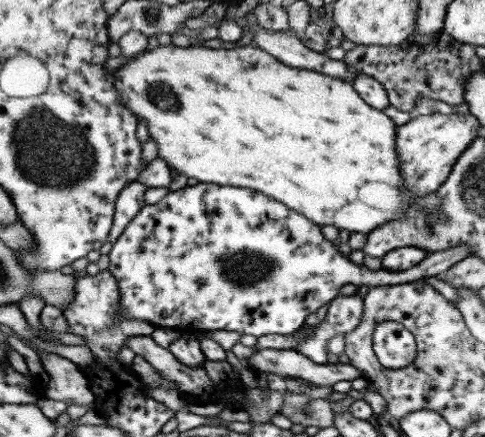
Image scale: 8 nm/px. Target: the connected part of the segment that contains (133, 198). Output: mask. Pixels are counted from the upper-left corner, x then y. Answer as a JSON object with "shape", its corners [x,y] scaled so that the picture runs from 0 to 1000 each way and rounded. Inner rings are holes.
{"shape":[[[280,414],[254,430],[254,437],[237,462],[239,474],[233,515],[227,540],[223,542],[223,558],[233,558],[241,551],[241,545],[249,540],[262,513],[278,499],[291,474],[299,469],[295,449],[303,435],[303,423],[289,421]]]}

